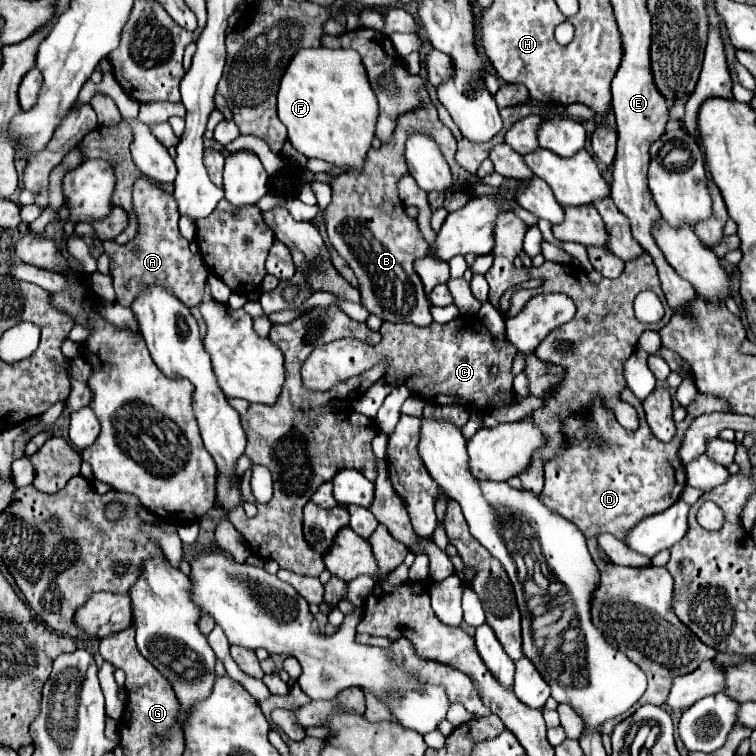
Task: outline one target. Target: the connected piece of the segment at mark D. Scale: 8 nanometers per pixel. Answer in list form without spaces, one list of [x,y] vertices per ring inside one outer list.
[[[624,389],[620,393],[620,399],[630,403],[638,411],[640,427],[634,433],[626,431],[616,421],[614,411],[608,409],[600,397],[594,397],[586,411],[574,413],[572,417],[564,419],[562,423],[562,435],[566,441],[564,453],[544,461],[546,477],[540,499],[552,511],[572,521],[584,533],[584,537],[592,537],[598,533],[612,533],[614,537],[624,541],[626,533],[632,527],[636,527],[644,517],[662,513],[670,505],[674,505],[686,487],[684,465],[680,463],[678,457],[678,449],[686,427],[696,419],[696,415],[712,411],[728,411],[728,405],[724,401],[698,393],[698,399],[690,405],[686,421],[678,423],[674,439],[670,443],[662,443],[648,429],[642,405],[636,397],[632,397],[632,391]]]

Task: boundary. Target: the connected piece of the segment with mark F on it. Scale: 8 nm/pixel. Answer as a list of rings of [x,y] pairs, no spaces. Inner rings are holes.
[[[308,47],[296,51],[290,59],[278,89],[278,117],[288,129],[288,139],[292,147],[306,155],[308,159],[324,159],[336,167],[360,169],[364,157],[372,145],[374,125],[376,125],[376,95],[368,83],[360,55],[352,49],[328,49],[328,47]]]

